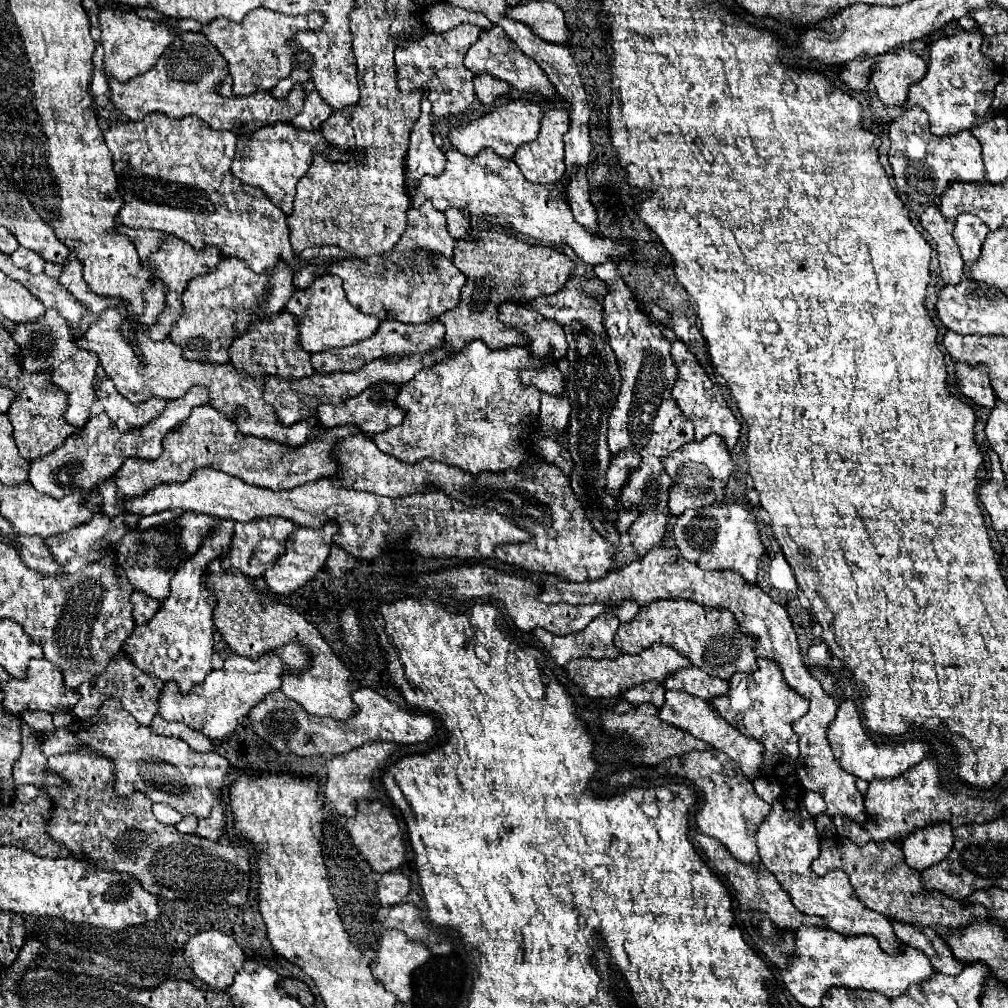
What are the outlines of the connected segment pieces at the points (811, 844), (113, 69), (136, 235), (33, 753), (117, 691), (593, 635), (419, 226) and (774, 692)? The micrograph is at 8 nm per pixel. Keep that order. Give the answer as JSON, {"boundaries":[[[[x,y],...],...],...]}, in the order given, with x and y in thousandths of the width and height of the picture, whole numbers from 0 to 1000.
{"boundaries":[[[[776,789],[768,795],[764,809],[754,818],[750,826],[750,836],[754,842],[754,852],[762,864],[770,868],[774,878],[784,886],[786,896],[800,908],[813,908],[819,912],[819,918],[823,922],[837,926],[837,928],[865,928],[873,934],[873,938],[879,943],[889,943],[893,938],[893,932],[887,928],[883,914],[877,908],[871,908],[869,904],[863,904],[861,900],[855,900],[851,896],[851,890],[847,888],[847,882],[843,880],[843,872],[839,872],[837,864],[821,864],[817,870],[808,868],[805,856],[813,847],[813,832],[806,809],[798,803],[796,791],[784,791]]],[[[111,7],[99,9],[99,43],[103,47],[103,74],[107,78],[127,80],[133,74],[145,72],[153,66],[161,51],[171,43],[173,35],[161,23],[153,23],[149,19],[139,19],[133,11],[121,11]]],[[[115,225],[115,231],[121,231],[125,235],[129,235],[129,239],[135,243],[139,259],[149,257],[149,253],[153,249],[157,249],[157,241],[161,241],[161,237],[165,237],[167,233],[163,229],[153,229],[153,227],[127,227],[127,225]]],[[[22,717],[22,749],[14,757],[14,767],[12,767],[16,781],[28,779],[28,777],[36,781],[62,779],[62,773],[58,769],[46,767],[46,751],[36,739],[38,733],[40,729],[36,729],[26,717]]],[[[119,646],[117,650],[113,650],[113,654],[109,656],[107,664],[105,664],[101,670],[97,670],[97,672],[93,672],[91,676],[85,676],[85,678],[81,678],[81,680],[77,682],[77,686],[79,686],[81,691],[79,691],[79,695],[73,699],[71,705],[73,705],[73,709],[75,709],[77,713],[87,713],[87,711],[93,711],[93,709],[97,707],[97,701],[99,701],[103,695],[113,693],[113,695],[121,697],[121,701],[123,701],[137,717],[149,719],[151,711],[153,711],[155,705],[157,705],[155,693],[157,693],[161,682],[163,682],[161,674],[157,674],[155,670],[145,670],[143,666],[137,666],[137,662],[133,662],[133,658],[129,658],[129,654],[125,654],[125,652],[121,650],[121,646]]],[[[603,608],[593,610],[587,614],[577,626],[567,630],[548,630],[542,624],[530,624],[528,626],[542,642],[542,646],[548,650],[548,654],[554,660],[562,660],[565,654],[573,652],[589,652],[589,654],[611,654],[615,648],[609,640],[609,628],[611,628],[611,614]]],[[[423,199],[417,205],[405,207],[405,223],[399,237],[383,253],[399,253],[399,249],[415,249],[427,257],[450,253],[452,237],[444,231],[438,209]]],[[[752,654],[750,668],[728,668],[724,674],[724,684],[720,689],[706,695],[712,707],[728,719],[734,727],[752,733],[758,739],[758,767],[770,773],[780,773],[788,767],[788,757],[792,753],[790,729],[786,725],[786,715],[800,709],[800,693],[790,689],[786,682],[780,682],[772,658]]]]}

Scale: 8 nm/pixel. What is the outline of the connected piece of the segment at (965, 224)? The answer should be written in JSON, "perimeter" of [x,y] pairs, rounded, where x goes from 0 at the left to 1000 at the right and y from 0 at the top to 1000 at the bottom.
{"perimeter":[[[956,211],[952,215],[948,215],[948,225],[946,225],[946,237],[952,245],[954,257],[958,263],[968,261],[968,257],[972,255],[972,247],[976,237],[980,235],[982,227],[966,213]]]}

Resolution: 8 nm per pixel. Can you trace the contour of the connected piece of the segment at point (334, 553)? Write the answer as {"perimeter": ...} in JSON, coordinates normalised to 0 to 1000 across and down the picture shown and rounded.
{"perimeter":[[[331,541],[329,547],[327,547],[327,553],[323,557],[323,564],[331,572],[337,572],[341,566],[347,566],[351,563],[353,563],[353,555],[349,551],[345,551],[343,547],[339,547],[335,541]]]}

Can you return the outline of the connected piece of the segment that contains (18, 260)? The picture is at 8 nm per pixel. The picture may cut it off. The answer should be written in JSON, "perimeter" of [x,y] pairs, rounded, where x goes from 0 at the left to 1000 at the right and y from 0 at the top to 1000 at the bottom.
{"perimeter":[[[18,245],[10,255],[12,255],[12,259],[14,259],[14,263],[16,263],[18,267],[24,267],[24,269],[34,271],[34,273],[44,271],[46,259],[44,259],[38,251],[34,251],[34,249],[26,247],[26,245]]]}

